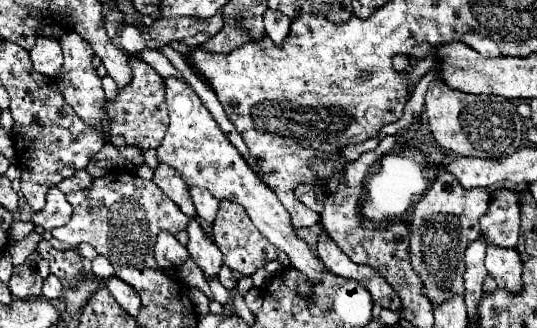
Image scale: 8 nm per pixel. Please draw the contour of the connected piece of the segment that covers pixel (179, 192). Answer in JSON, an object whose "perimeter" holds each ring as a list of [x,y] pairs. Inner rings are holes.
{"perimeter":[[[159,164],[153,182],[183,210],[183,214],[187,214],[189,218],[197,218],[193,200],[189,198],[189,186],[183,182],[179,172],[175,172],[175,168],[167,164]]]}

